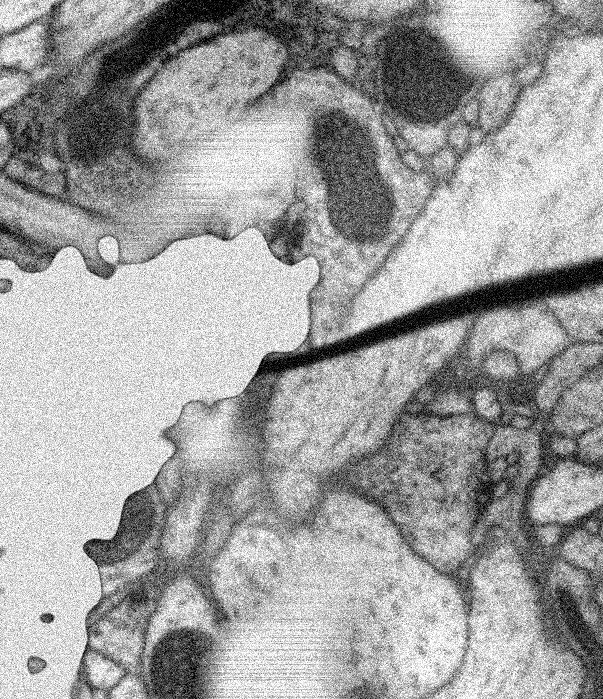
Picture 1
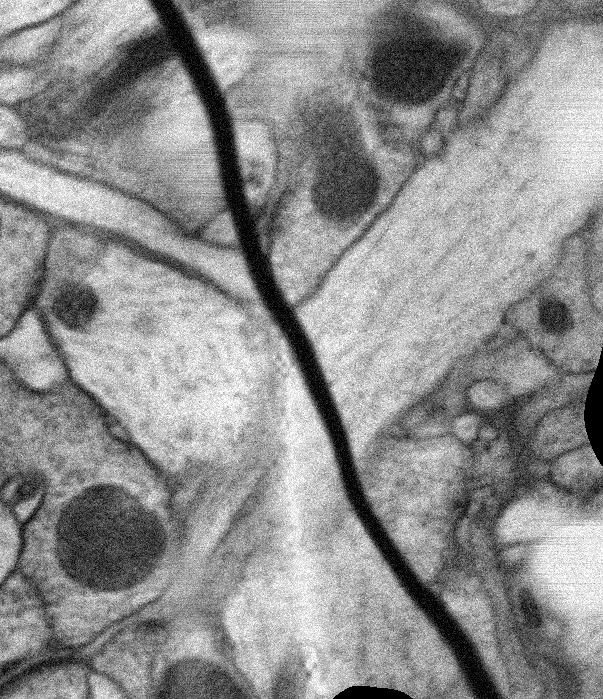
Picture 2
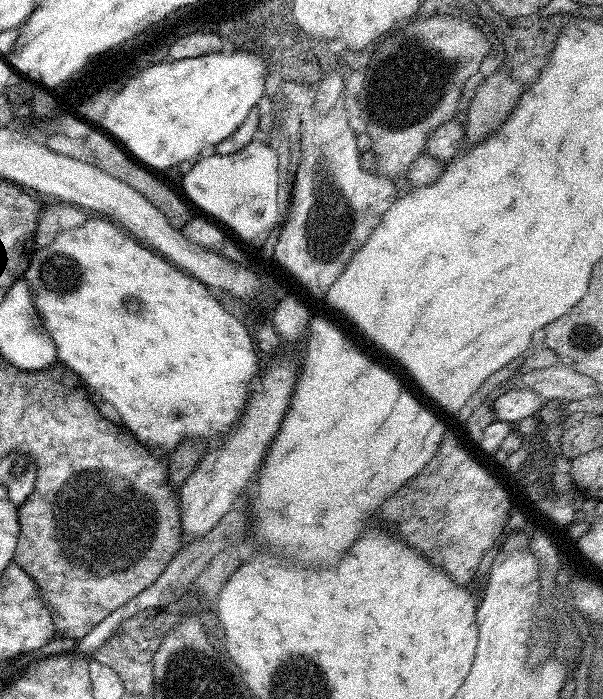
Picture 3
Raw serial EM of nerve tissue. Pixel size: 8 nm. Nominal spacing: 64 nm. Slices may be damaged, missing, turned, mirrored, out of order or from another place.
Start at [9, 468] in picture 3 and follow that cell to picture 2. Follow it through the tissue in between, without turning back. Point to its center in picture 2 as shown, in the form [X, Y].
[23, 494]

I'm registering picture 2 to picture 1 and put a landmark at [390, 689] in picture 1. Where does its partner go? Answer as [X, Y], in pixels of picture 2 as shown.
[401, 680]

